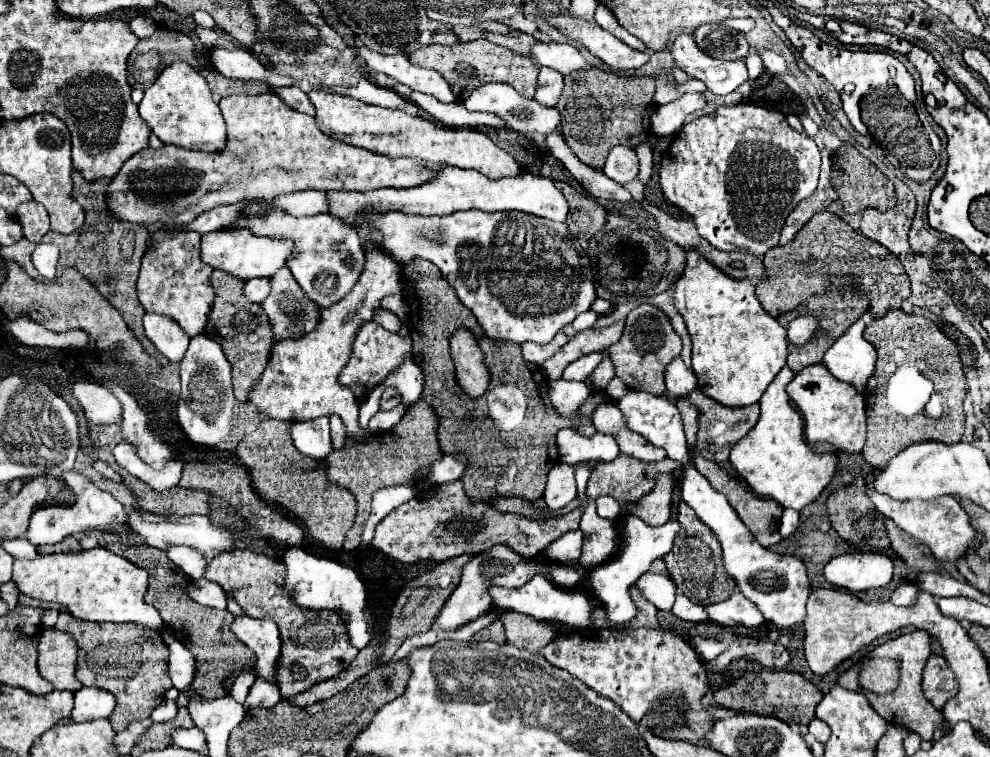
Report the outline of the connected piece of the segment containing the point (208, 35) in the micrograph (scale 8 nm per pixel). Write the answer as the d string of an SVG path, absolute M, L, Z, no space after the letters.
M195 26L195 32L197 32L197 36L199 36L199 40L205 44L205 46L209 46L209 48L221 48L221 46L225 46L225 40L221 38L221 36L217 36L217 32L215 30L211 30L211 28L203 28L203 26Z

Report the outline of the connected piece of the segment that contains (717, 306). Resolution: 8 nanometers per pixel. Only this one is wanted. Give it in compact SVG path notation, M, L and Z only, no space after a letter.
M697 250L687 252L687 264L681 278L675 282L673 304L681 312L685 326L693 342L693 370L697 376L697 386L703 394L717 400L723 406L741 408L759 402L767 386L779 374L787 362L787 338L785 328L777 318L769 316L755 296L755 288L749 280L733 280L725 276L719 268L711 266Z

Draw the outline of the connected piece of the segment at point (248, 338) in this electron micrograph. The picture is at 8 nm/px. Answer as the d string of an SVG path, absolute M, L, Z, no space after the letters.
M221 270L211 274L211 286L215 288L215 300L207 318L207 328L203 330L205 336L219 342L227 360L233 366L233 392L237 402L249 402L249 392L253 384L263 374L267 360L271 356L271 326L267 316L259 304L251 304L243 296L243 280L233 278Z

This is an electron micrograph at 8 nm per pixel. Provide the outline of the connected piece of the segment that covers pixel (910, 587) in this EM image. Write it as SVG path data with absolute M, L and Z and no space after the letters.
M901 584L895 588L893 596L891 596L891 602L895 606L913 606L917 602L917 596L919 596L921 588L917 584Z

